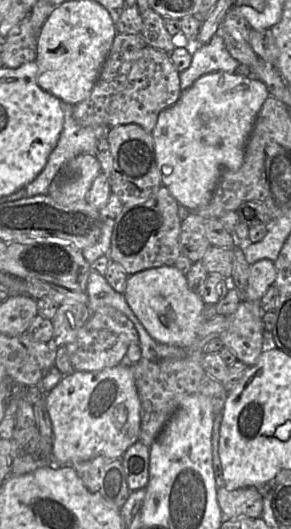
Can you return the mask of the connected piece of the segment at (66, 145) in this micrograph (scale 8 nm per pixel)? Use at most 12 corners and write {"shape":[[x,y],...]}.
{"shape":[[62,102],[63,130],[23,198],[48,194],[61,167],[95,155],[107,126],[84,127]]}

